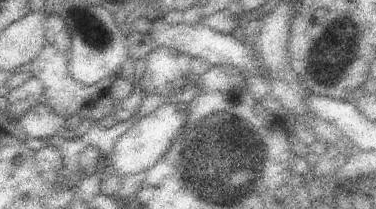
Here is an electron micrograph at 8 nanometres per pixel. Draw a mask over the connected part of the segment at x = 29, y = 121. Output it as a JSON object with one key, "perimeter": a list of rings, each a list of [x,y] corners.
{"perimeter":[[[40,103],[22,114],[18,118],[18,124],[24,128],[28,137],[36,137],[45,140],[72,139],[74,132],[68,127],[67,119],[56,114],[48,105]]]}

